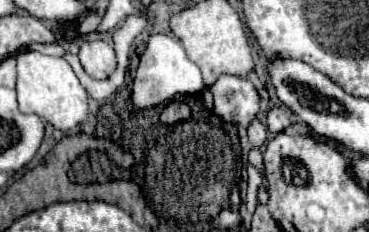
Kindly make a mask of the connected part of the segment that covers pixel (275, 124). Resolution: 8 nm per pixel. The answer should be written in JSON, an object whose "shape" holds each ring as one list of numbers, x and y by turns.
{"shape":[[282,106,280,108,272,108,268,112,268,130,270,132,278,134,278,132,286,130,288,126,290,126,290,118,288,118,288,114,286,114,286,110]]}

